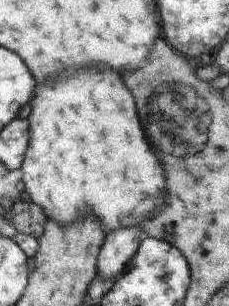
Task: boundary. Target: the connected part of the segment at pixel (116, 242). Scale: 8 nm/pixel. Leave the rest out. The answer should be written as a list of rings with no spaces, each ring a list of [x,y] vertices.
[[[130,226],[130,228],[116,228],[114,232],[106,234],[106,242],[99,251],[98,269],[99,275],[104,280],[112,280],[125,272],[128,262],[132,261],[140,246],[143,237],[142,228],[139,226]]]

